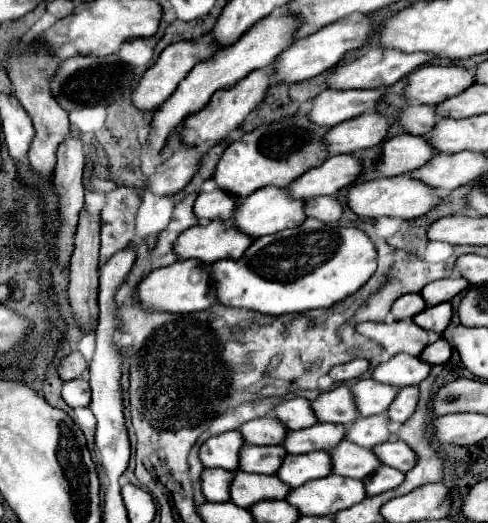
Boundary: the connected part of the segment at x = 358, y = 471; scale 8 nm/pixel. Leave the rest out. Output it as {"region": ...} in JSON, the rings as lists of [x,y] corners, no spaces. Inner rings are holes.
{"region":[[[343,440],[339,446],[329,450],[329,454],[333,460],[333,474],[355,478],[355,480],[367,478],[381,466],[373,450],[361,448],[349,440]]]}

